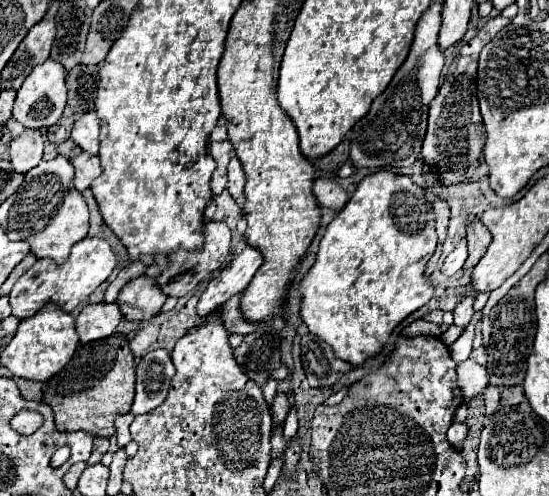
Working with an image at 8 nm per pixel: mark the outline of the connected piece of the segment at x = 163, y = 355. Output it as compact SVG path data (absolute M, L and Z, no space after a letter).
M155 349L137 361L137 393L131 405L133 415L149 413L165 399L169 383L175 375L167 349Z

